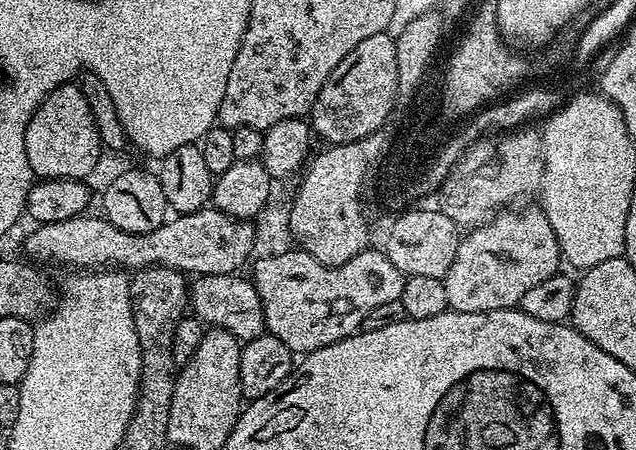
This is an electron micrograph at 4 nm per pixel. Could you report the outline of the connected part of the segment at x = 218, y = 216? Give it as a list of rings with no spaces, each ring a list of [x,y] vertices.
[[[204,208],[188,214],[175,214],[168,217],[153,232],[148,234],[134,234],[117,228],[102,216],[80,216],[61,220],[57,224],[39,224],[35,231],[24,240],[23,246],[27,249],[26,257],[32,263],[56,262],[59,266],[72,266],[75,272],[134,272],[144,270],[150,266],[164,266],[179,270],[185,276],[221,276],[222,274],[234,274],[242,271],[247,257],[256,253],[255,226],[250,221],[240,220],[229,216],[225,212],[214,208]]]

